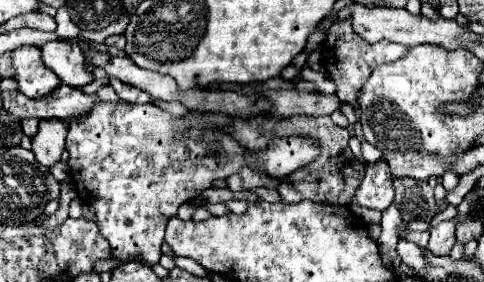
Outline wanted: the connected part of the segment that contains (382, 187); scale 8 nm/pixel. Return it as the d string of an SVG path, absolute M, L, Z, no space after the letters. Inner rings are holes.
M386 162L368 164L364 178L354 194L354 200L360 206L368 206L374 210L386 210L392 204L392 174Z

